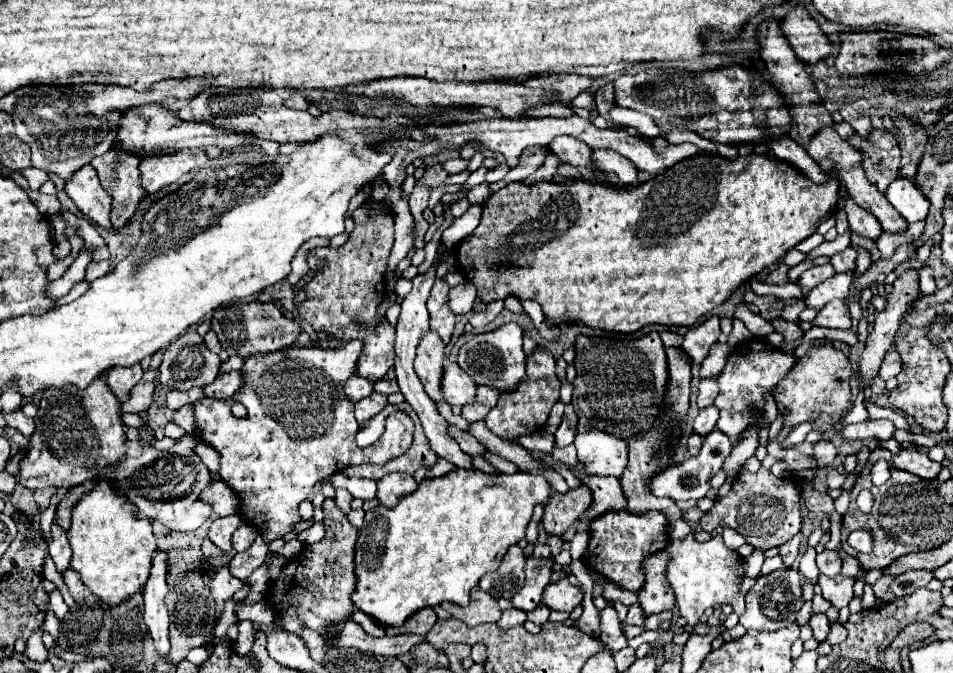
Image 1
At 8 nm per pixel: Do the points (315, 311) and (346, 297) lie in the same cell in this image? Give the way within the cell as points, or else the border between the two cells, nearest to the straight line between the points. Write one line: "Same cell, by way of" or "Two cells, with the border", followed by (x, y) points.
Same cell, by way of (341, 300)

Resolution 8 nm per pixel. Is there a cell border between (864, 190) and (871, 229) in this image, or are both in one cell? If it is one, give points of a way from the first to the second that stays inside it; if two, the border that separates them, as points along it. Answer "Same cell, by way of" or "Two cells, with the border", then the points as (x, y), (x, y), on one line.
Two cells, with the border (846, 194), (850, 195), (850, 198), (860, 208), (871, 212), (876, 217), (876, 220), (880, 221), (883, 231)

